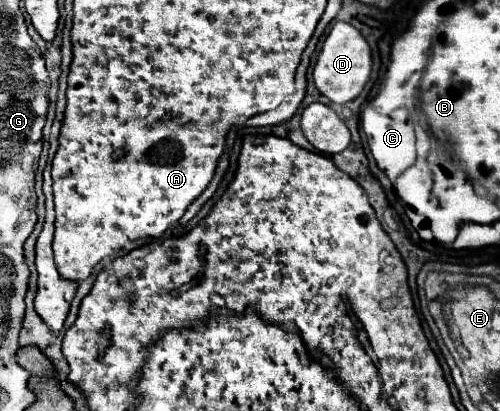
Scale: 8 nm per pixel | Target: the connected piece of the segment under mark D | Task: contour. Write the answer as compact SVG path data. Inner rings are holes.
M334 23L330 35L324 41L324 47L318 55L316 67L314 67L314 85L316 89L328 97L332 103L348 103L360 95L364 89L366 81L370 79L370 69L372 69L372 53L370 45L362 37L362 33L352 27L350 23Z

